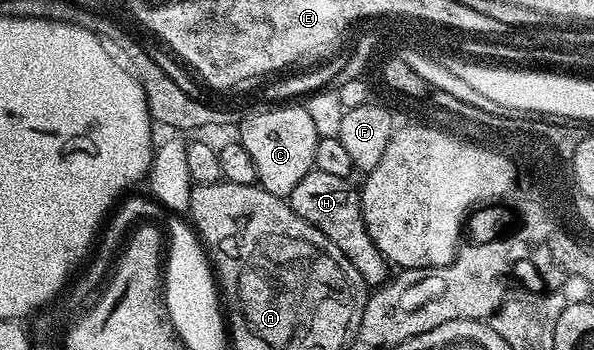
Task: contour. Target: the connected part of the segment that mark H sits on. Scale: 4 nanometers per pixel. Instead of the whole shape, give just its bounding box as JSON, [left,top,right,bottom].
[289,169,389,288]

